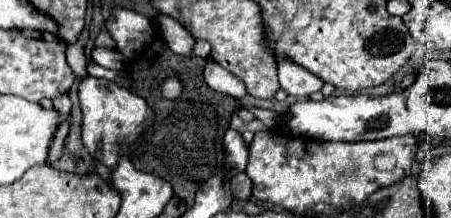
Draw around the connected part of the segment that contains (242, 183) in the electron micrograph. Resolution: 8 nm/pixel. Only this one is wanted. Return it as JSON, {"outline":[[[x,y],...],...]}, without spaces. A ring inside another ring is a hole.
{"outline":[[[246,173],[234,175],[230,181],[230,187],[232,187],[232,195],[236,199],[250,199],[250,195],[252,195],[252,181]]]}

